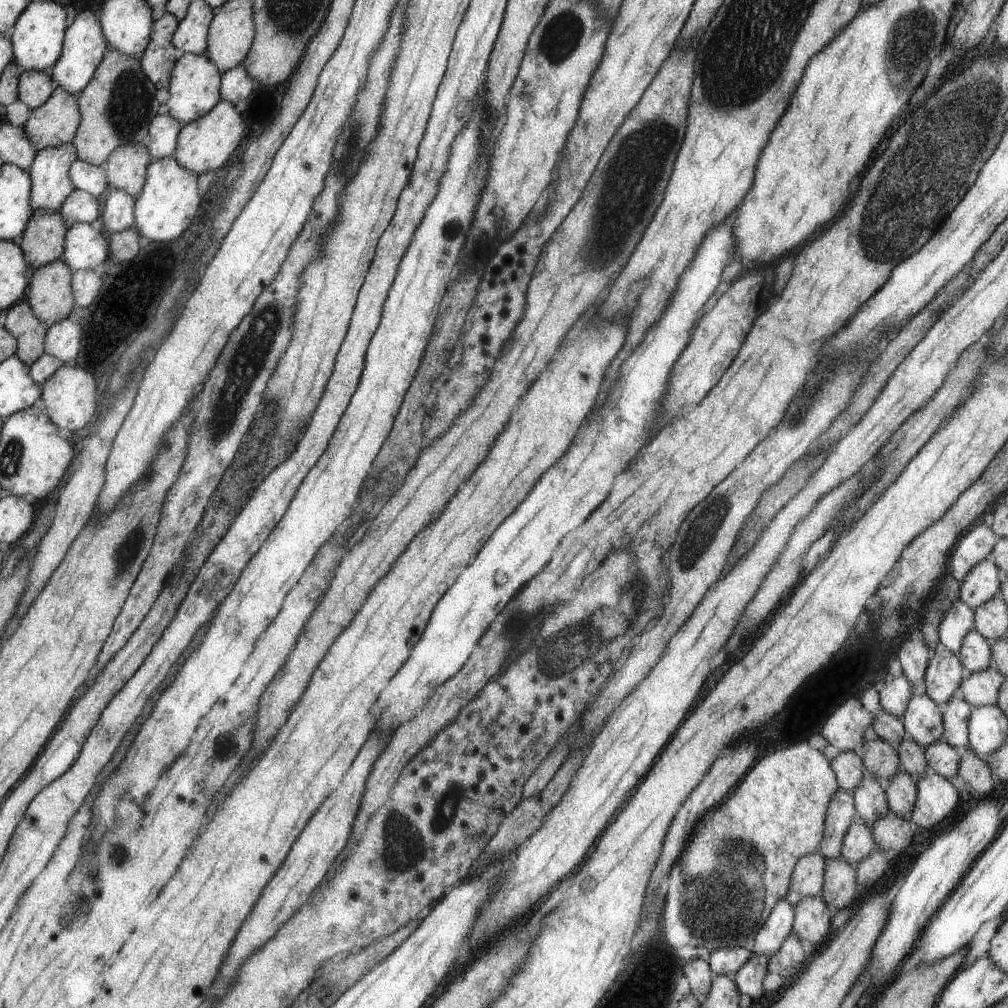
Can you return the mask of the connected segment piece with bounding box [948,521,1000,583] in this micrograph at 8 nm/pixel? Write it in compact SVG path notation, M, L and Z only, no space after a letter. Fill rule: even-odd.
M982 521L974 524L956 541L950 553L948 574L961 583L976 564L991 554L999 539Z

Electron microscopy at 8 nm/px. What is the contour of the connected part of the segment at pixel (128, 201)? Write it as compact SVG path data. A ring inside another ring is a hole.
M108 190L101 199L101 215L108 234L117 233L134 226L135 202L125 190Z

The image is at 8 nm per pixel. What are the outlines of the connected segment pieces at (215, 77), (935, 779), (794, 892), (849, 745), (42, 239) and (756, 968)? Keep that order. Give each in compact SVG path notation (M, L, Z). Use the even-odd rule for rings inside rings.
M206 52L200 54L184 53L173 68L172 79L168 88L171 97L166 103L165 111L184 125L208 114L222 101L221 78L223 74Z
M928 767L925 778L917 783L917 802L911 821L920 831L938 828L944 818L958 810L960 794L952 783Z
M818 853L802 857L793 872L792 883L785 896L793 907L804 897L820 897L823 889L826 859Z
M850 698L850 700L846 700L836 709L826 722L824 721L820 734L822 734L832 746L836 746L838 750L841 750L842 753L859 752L865 741L864 730L874 722L874 719L875 716L864 708L860 700Z
M33 210L21 243L30 268L36 270L61 258L65 252L65 236L69 228L60 212Z
M753 953L752 958L737 970L737 985L742 994L750 996L751 1000L760 1000L766 991L762 982L768 973L767 964L769 958L764 955Z

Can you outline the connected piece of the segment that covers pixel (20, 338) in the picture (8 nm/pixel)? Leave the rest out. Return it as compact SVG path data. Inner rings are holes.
M28 300L6 311L5 327L17 337L17 352L27 365L37 362L45 352L46 323L34 312Z

